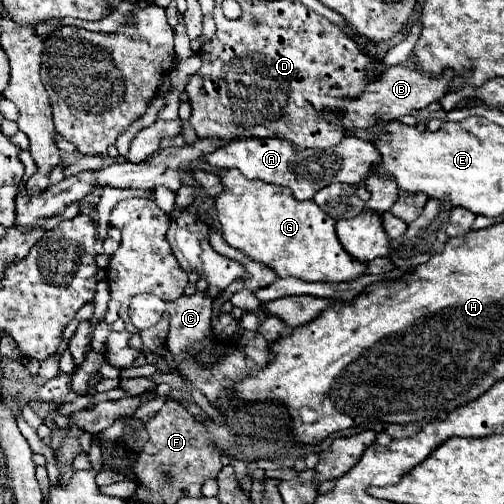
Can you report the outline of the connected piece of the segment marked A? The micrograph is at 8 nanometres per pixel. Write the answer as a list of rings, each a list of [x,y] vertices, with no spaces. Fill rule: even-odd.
[[[346,135],[340,145],[332,149],[306,149],[306,151],[294,151],[292,143],[286,139],[236,139],[224,143],[220,149],[214,149],[212,153],[206,153],[204,163],[208,167],[214,167],[218,171],[238,169],[248,179],[260,179],[266,183],[290,187],[296,199],[312,199],[322,187],[330,183],[360,183],[364,181],[372,165],[380,161],[380,153],[376,153],[376,147],[368,141],[362,141],[354,135]]]

